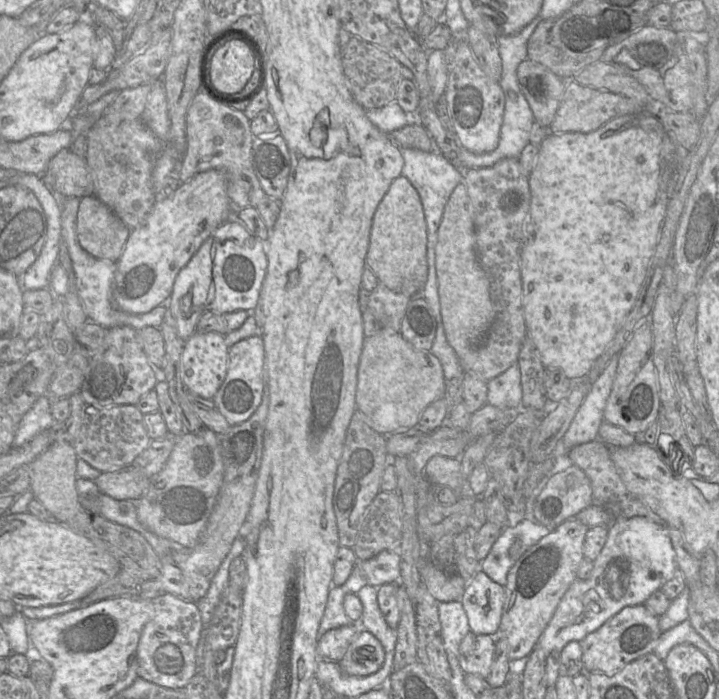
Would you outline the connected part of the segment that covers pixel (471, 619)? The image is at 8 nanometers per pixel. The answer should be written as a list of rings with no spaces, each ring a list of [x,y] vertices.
[[[478,571],[467,583],[461,599],[471,631],[497,635],[504,601],[504,586],[494,582],[483,571]]]

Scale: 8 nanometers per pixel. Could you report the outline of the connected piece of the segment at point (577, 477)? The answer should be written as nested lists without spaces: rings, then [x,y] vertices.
[[[575,464],[549,477],[536,497],[534,513],[539,523],[553,530],[593,502],[591,482]]]

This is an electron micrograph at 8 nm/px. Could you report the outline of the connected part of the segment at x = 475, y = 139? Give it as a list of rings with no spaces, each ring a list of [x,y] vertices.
[[[467,40],[457,41],[456,57],[449,68],[444,96],[461,146],[474,154],[495,150],[499,144],[505,95],[500,83],[490,79],[482,70]]]

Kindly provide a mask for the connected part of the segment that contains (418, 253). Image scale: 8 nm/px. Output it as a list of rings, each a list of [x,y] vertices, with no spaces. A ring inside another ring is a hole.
[[[402,175],[391,183],[374,213],[365,264],[388,289],[409,298],[421,295],[428,274],[427,226],[420,196]]]

